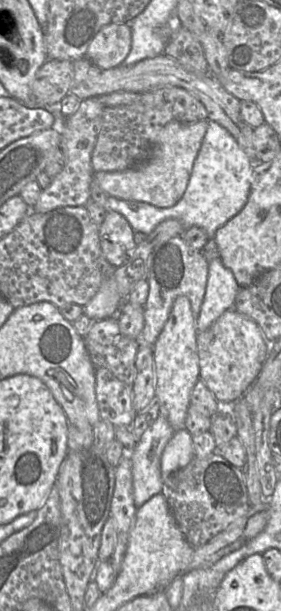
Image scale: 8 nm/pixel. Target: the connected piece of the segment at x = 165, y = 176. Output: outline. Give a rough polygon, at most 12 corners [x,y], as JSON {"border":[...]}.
{"border":[[208,120],[171,121],[144,162],[94,171],[108,196],[171,207]]}

